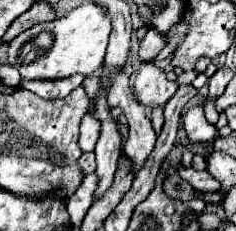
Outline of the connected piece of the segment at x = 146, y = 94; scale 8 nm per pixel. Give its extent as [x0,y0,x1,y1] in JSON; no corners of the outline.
[133,63,179,107]

